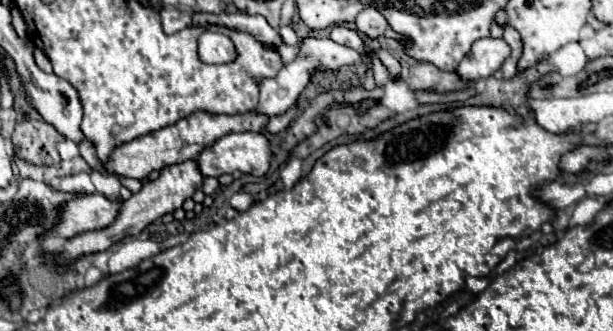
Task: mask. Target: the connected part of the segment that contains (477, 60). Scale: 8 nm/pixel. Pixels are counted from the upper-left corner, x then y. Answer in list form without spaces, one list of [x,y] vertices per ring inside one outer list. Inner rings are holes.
[[[478,39],[470,53],[456,67],[456,75],[462,81],[476,81],[492,77],[502,63],[510,57],[510,45],[504,39]]]

